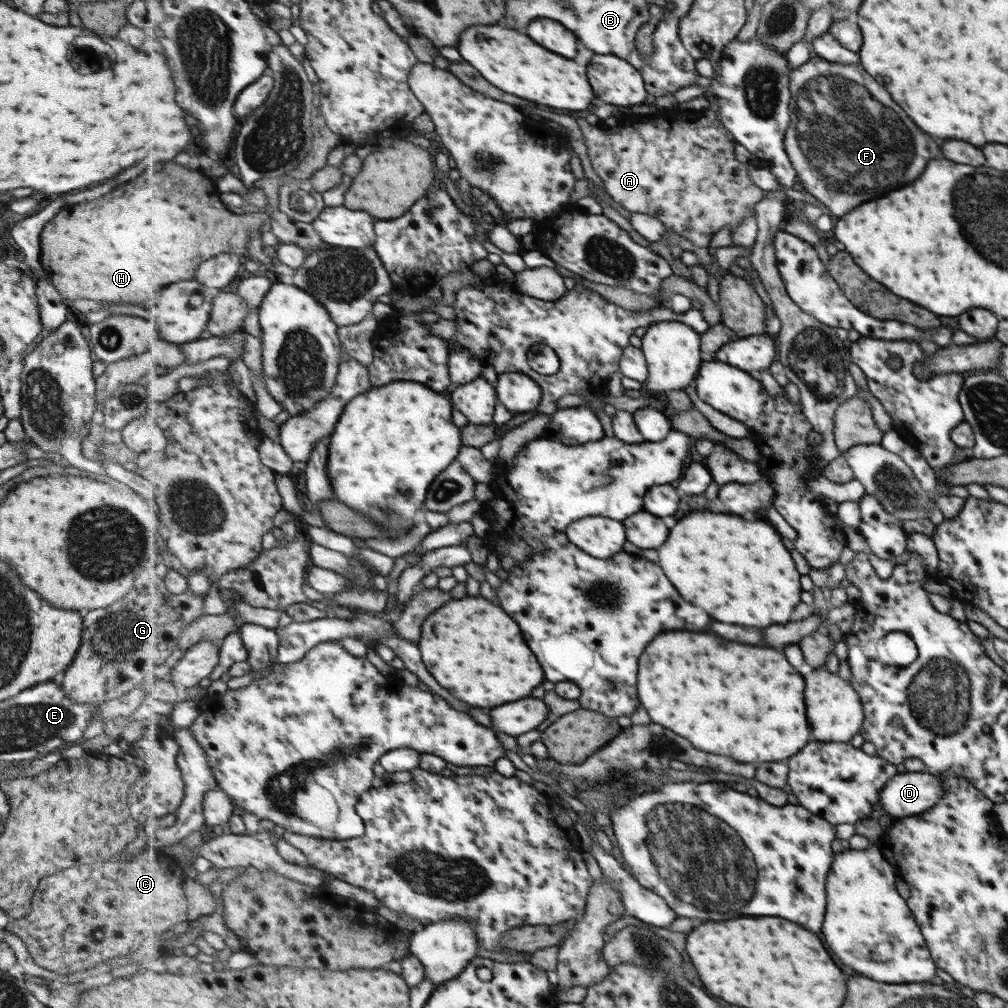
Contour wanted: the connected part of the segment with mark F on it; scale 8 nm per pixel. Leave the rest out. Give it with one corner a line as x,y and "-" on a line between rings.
815,56
795,69
790,90
794,96
790,110
793,119
786,132
786,149
798,172
798,182
809,199
819,200
837,217
871,200
865,196
867,190
877,200
881,194
915,180
927,160
943,158
939,140
921,132
889,98
885,88
865,74
857,63
843,65

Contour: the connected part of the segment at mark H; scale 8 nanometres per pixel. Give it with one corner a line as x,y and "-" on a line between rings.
171,164
171,168
167,168
167,172
159,172
159,176
155,176
155,172
147,172
147,176
119,184
97,200
65,206
39,234
41,254
38,259
41,268
63,301
87,298
100,303
141,302
141,298
149,296
149,292
155,292
157,296
157,292
169,284
193,280
199,265
225,252
247,253
247,244
251,240
249,234
253,230
261,233
268,229
267,211
235,214
227,208
227,204
223,204
223,192
217,187
207,173

